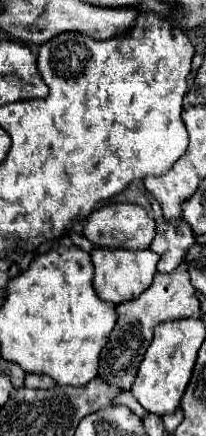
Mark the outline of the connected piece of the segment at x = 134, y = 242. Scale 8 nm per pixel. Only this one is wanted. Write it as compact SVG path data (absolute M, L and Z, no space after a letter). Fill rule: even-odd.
M117 202L117 204L105 204L97 210L93 210L91 218L87 218L83 234L91 240L93 246L105 246L105 248L149 248L153 236L155 236L155 220L149 216L149 212L143 206L129 204L129 202Z

